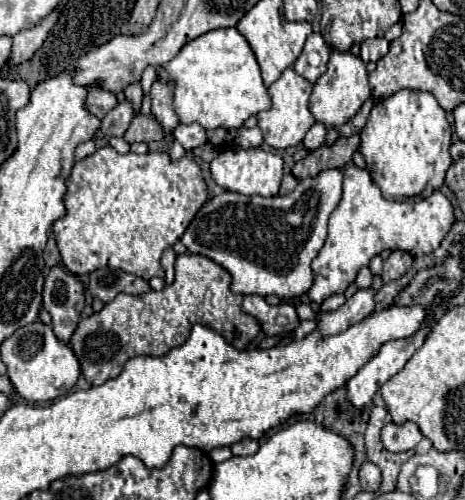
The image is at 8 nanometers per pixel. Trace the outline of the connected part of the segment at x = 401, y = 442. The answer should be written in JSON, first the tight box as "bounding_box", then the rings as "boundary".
{"bounding_box":[381,421,423,453],"boundary":[[[407,421],[403,425],[389,423],[381,431],[381,439],[383,439],[383,445],[385,445],[387,451],[391,451],[391,453],[403,453],[403,451],[415,449],[417,443],[423,439],[423,433],[411,421]]]}

